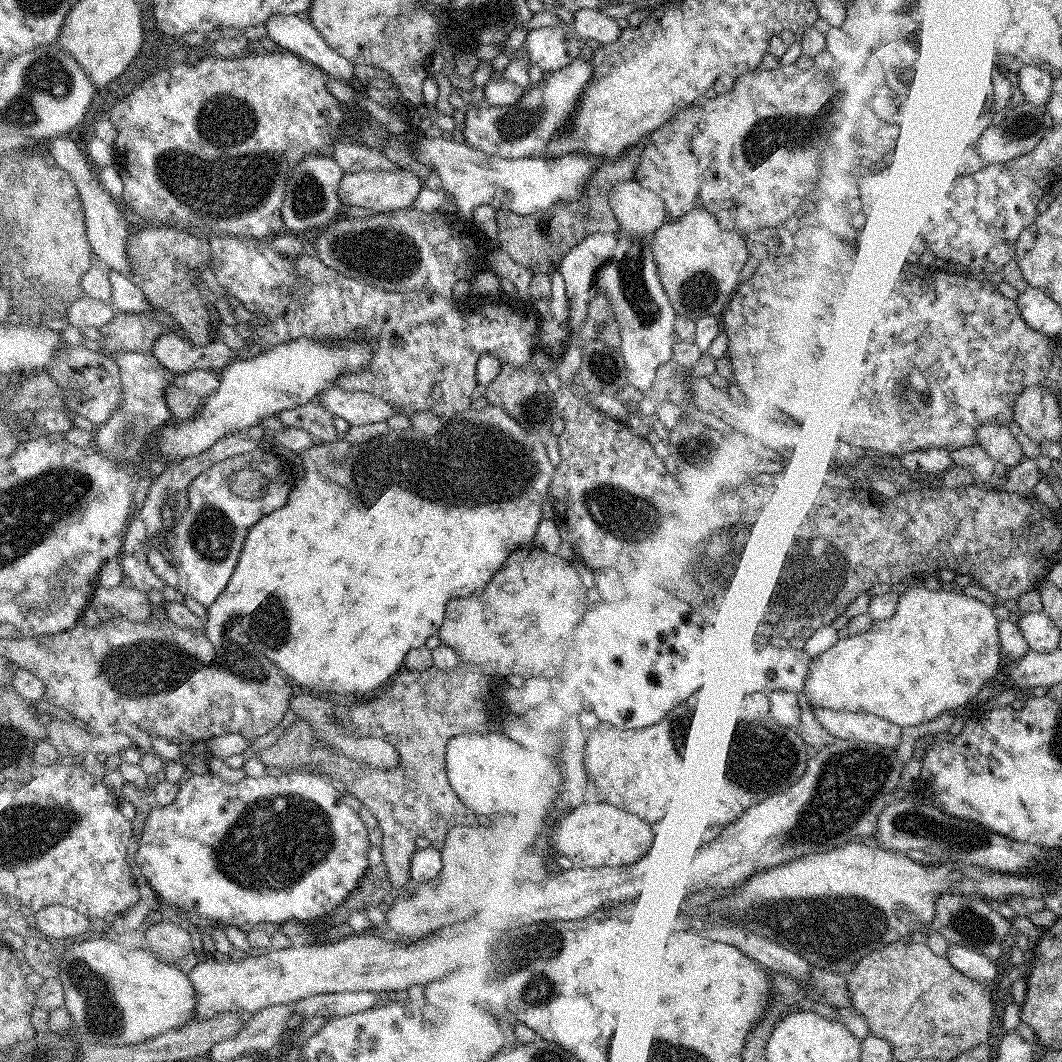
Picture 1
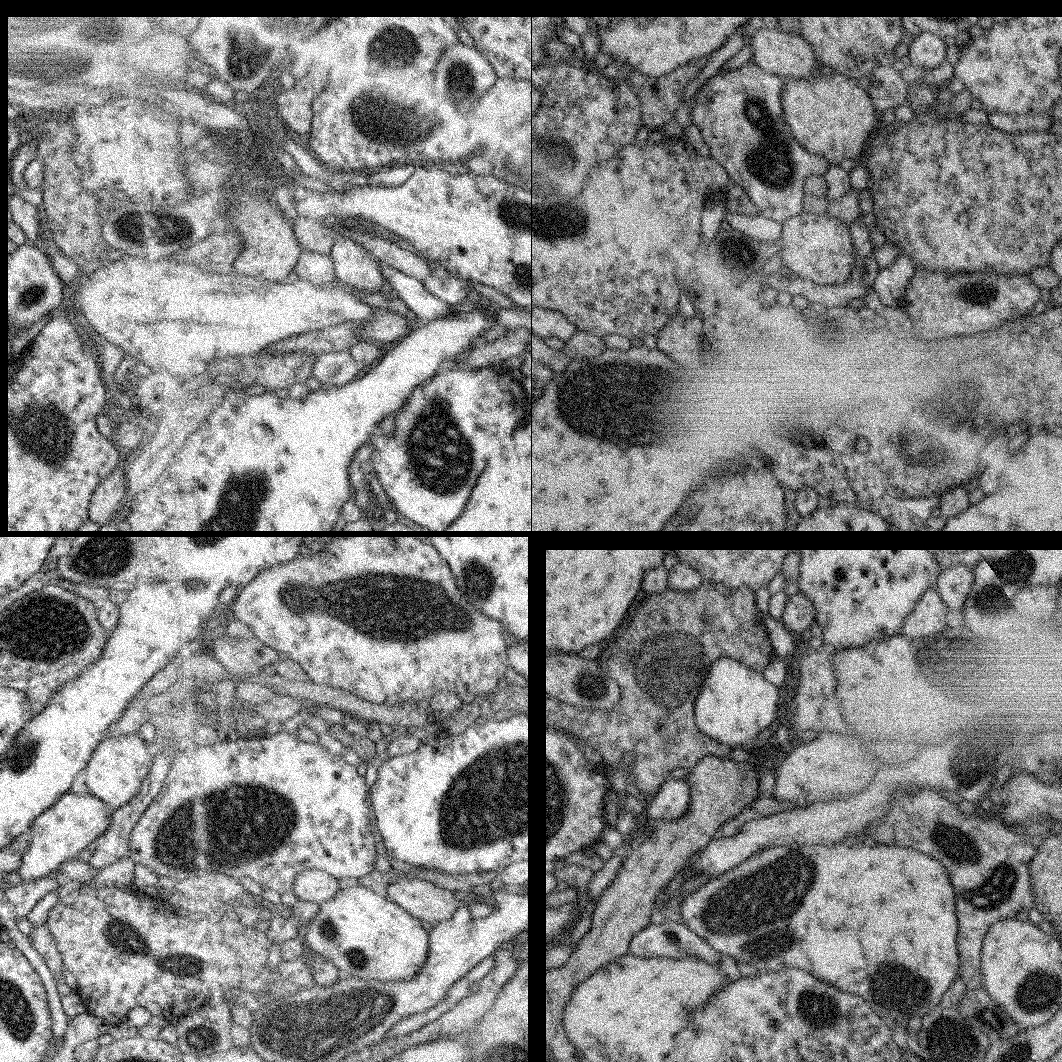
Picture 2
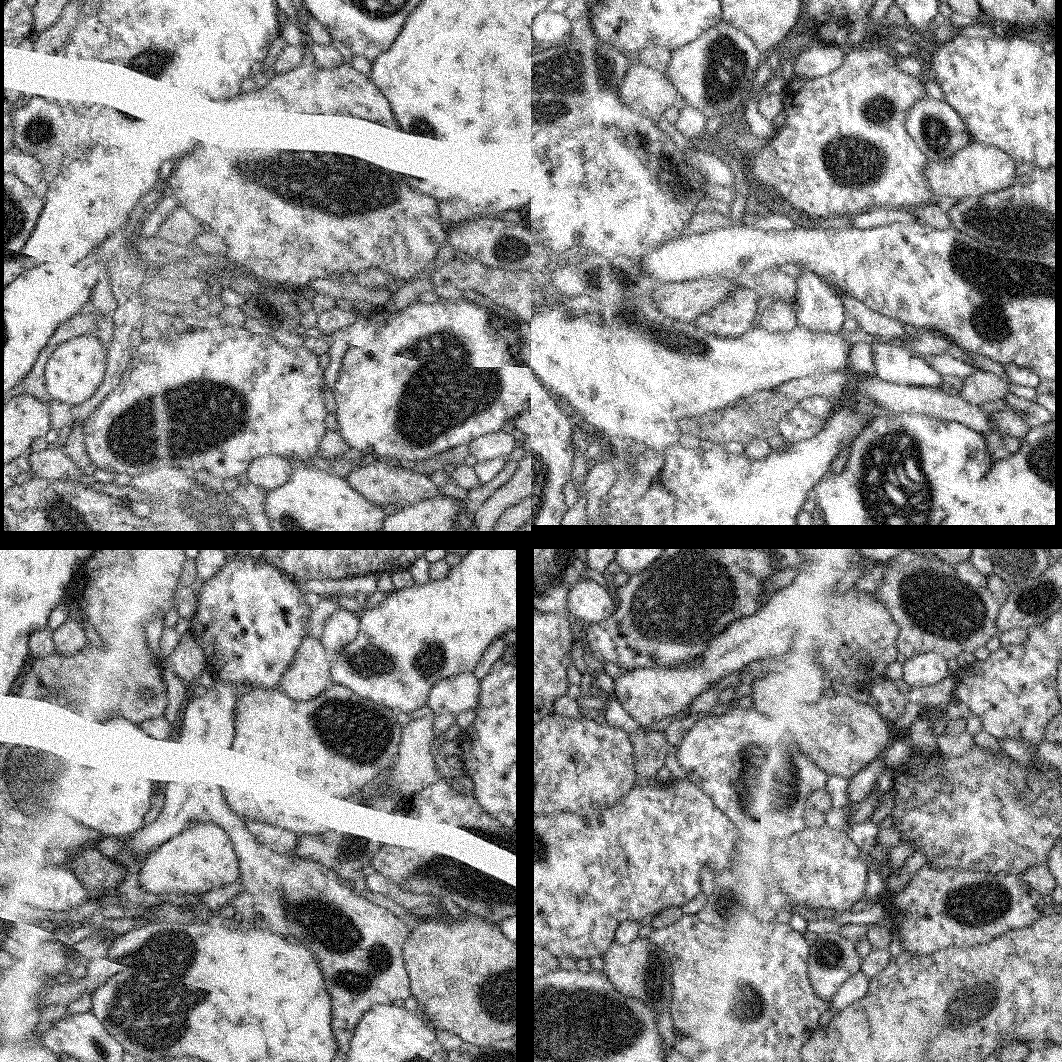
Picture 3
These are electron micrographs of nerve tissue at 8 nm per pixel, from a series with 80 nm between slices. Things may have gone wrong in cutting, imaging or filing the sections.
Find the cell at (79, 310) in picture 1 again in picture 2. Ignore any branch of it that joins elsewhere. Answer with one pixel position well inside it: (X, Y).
(320, 269)

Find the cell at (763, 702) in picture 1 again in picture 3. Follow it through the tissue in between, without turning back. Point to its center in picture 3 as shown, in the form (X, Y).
(310, 673)

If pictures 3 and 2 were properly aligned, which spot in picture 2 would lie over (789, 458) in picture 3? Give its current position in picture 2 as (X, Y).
(331, 406)

